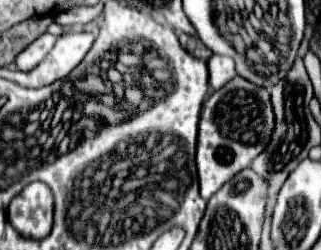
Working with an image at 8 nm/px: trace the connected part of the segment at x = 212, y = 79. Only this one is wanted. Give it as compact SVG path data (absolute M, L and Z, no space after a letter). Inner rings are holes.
M213 55L209 61L209 85L211 89L221 89L227 81L231 81L237 71L235 71L235 61L231 57L223 57L223 55Z

